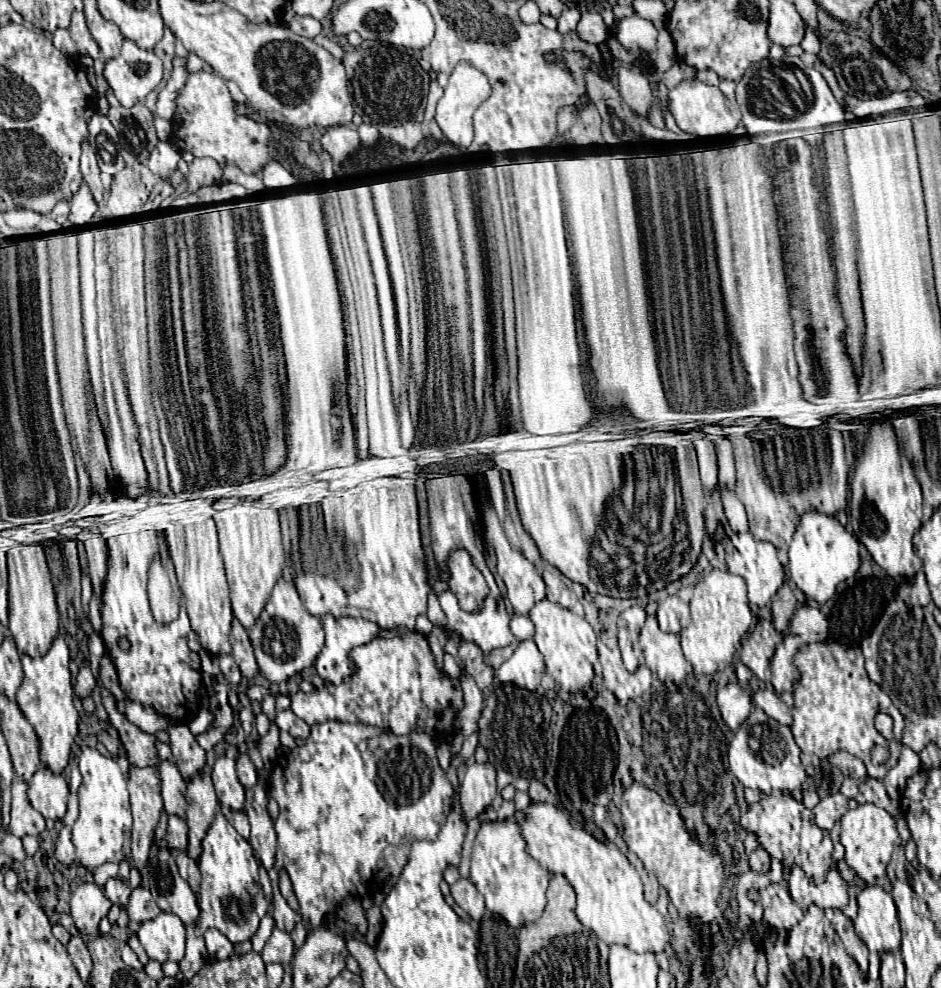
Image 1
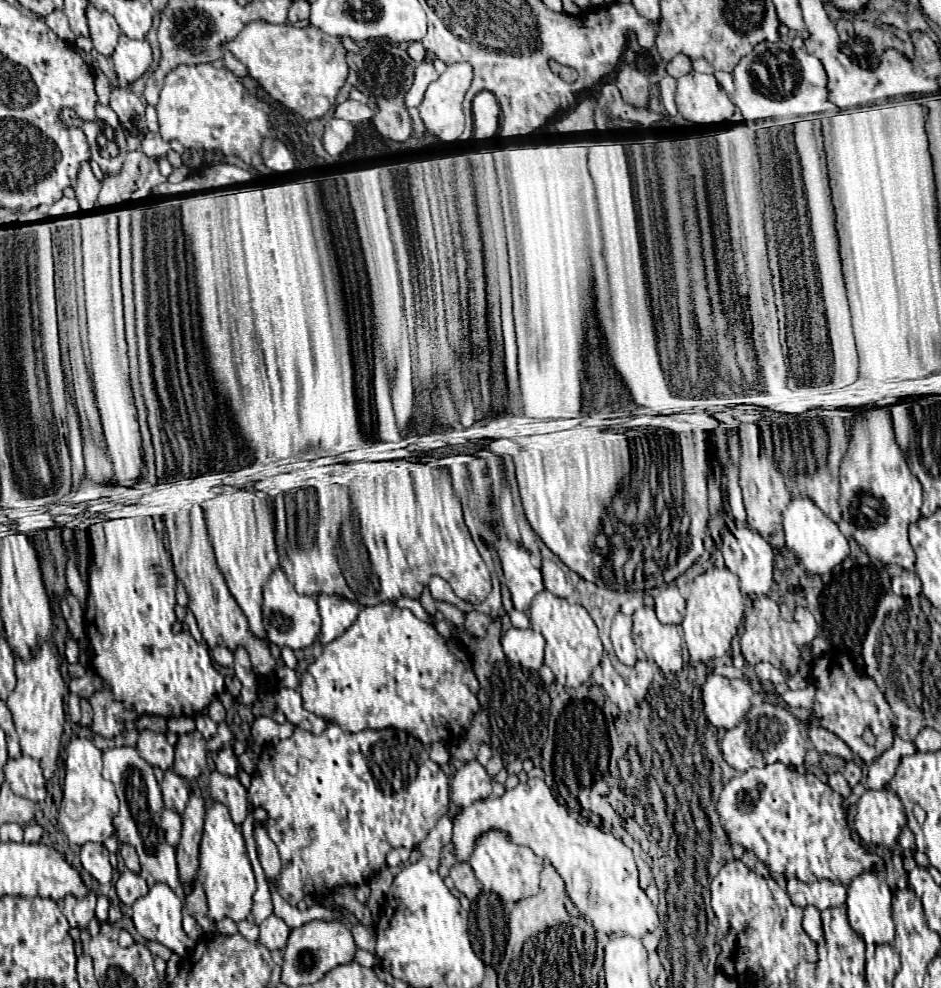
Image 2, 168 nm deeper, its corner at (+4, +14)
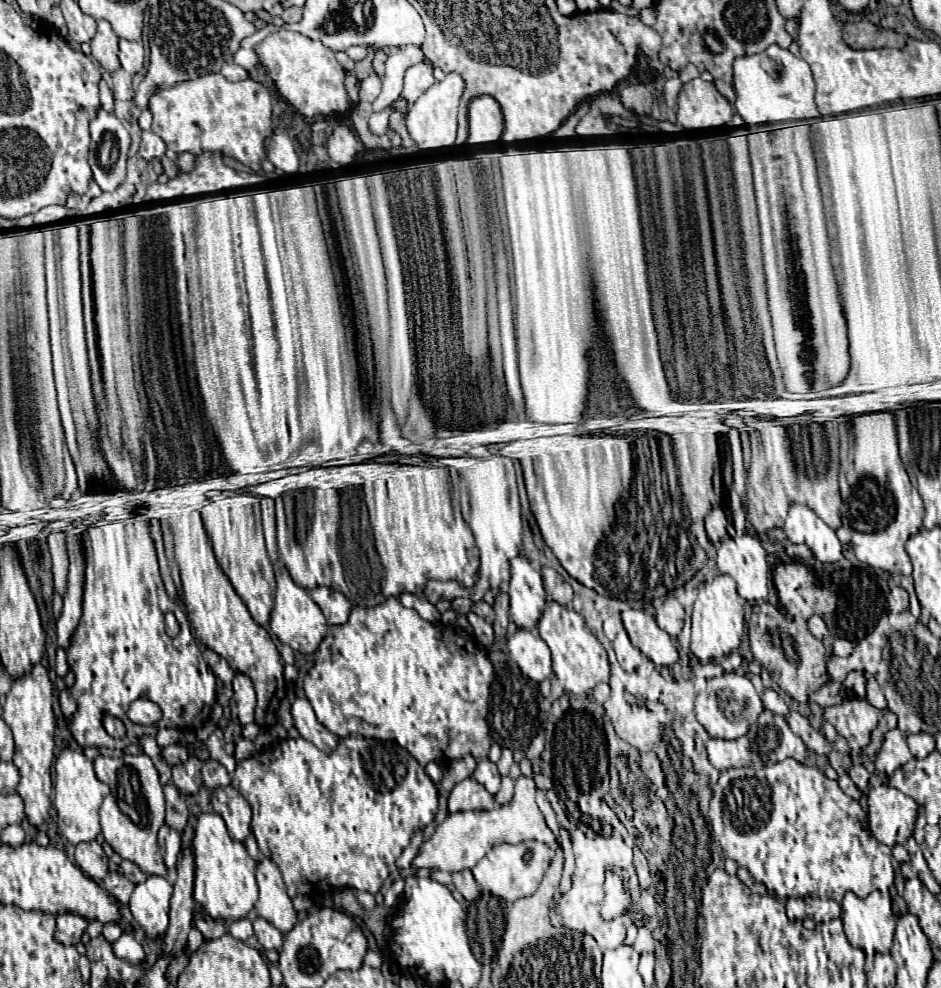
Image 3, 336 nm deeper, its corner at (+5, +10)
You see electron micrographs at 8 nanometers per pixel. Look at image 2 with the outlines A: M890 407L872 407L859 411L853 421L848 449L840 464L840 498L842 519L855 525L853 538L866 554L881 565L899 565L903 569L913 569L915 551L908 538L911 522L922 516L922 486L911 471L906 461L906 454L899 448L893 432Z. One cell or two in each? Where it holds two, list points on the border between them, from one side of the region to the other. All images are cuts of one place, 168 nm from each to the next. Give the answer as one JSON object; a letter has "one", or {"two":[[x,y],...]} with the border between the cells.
{"A":"one"}

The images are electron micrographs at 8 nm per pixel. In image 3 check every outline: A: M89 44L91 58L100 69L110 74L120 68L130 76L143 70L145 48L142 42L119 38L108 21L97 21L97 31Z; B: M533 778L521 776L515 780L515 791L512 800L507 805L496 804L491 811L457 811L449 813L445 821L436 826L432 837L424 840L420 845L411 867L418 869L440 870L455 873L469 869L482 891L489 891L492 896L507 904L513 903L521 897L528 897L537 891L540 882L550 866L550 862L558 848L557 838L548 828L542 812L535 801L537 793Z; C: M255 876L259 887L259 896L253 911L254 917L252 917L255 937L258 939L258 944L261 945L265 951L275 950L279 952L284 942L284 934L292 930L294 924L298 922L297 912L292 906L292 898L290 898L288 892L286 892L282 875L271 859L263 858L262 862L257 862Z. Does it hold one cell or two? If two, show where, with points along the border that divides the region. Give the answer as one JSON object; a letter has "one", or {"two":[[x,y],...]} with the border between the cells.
{"A":{"two":[[119,38],[118,60],[121,67]]},"B":{"two":[[555,848],[545,841],[535,839],[516,843],[501,842],[495,844],[470,869]]},"C":{"two":[[254,915],[256,914],[267,920],[283,934]]}}

